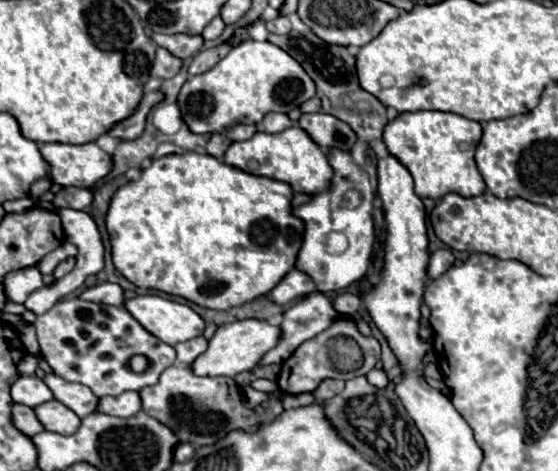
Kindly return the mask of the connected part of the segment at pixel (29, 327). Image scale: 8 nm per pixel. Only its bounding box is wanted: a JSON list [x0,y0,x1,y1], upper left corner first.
[20,324,38,352]

